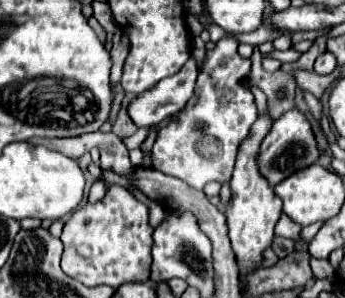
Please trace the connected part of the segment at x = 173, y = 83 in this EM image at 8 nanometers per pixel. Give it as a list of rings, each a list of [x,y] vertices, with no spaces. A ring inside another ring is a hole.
[[[191,57],[177,75],[171,75],[151,87],[147,93],[137,95],[129,103],[129,117],[137,127],[155,127],[167,117],[181,111],[193,97],[197,81],[197,61]]]

